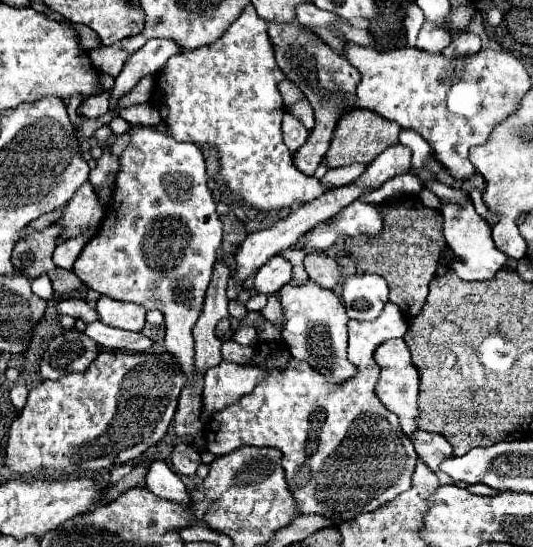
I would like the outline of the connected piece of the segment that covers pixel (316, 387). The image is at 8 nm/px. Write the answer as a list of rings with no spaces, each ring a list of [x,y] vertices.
[[[387,303],[383,313],[375,321],[349,321],[349,359],[359,367],[357,377],[345,381],[341,385],[333,385],[325,381],[315,369],[291,357],[285,349],[283,341],[261,343],[257,347],[257,355],[253,363],[269,369],[269,377],[259,383],[251,393],[237,399],[235,403],[223,407],[219,413],[205,423],[203,435],[207,441],[207,449],[213,455],[221,457],[245,445],[259,447],[277,447],[283,453],[283,469],[287,487],[297,503],[299,515],[323,515],[333,519],[335,523],[353,521],[363,513],[371,513],[381,505],[393,501],[397,495],[405,493],[411,487],[411,477],[417,463],[417,453],[409,441],[409,437],[399,427],[399,421],[389,409],[385,409],[375,393],[375,385],[379,381],[381,367],[375,363],[375,349],[395,337],[403,337],[407,331],[407,321],[401,309],[395,303]]]

